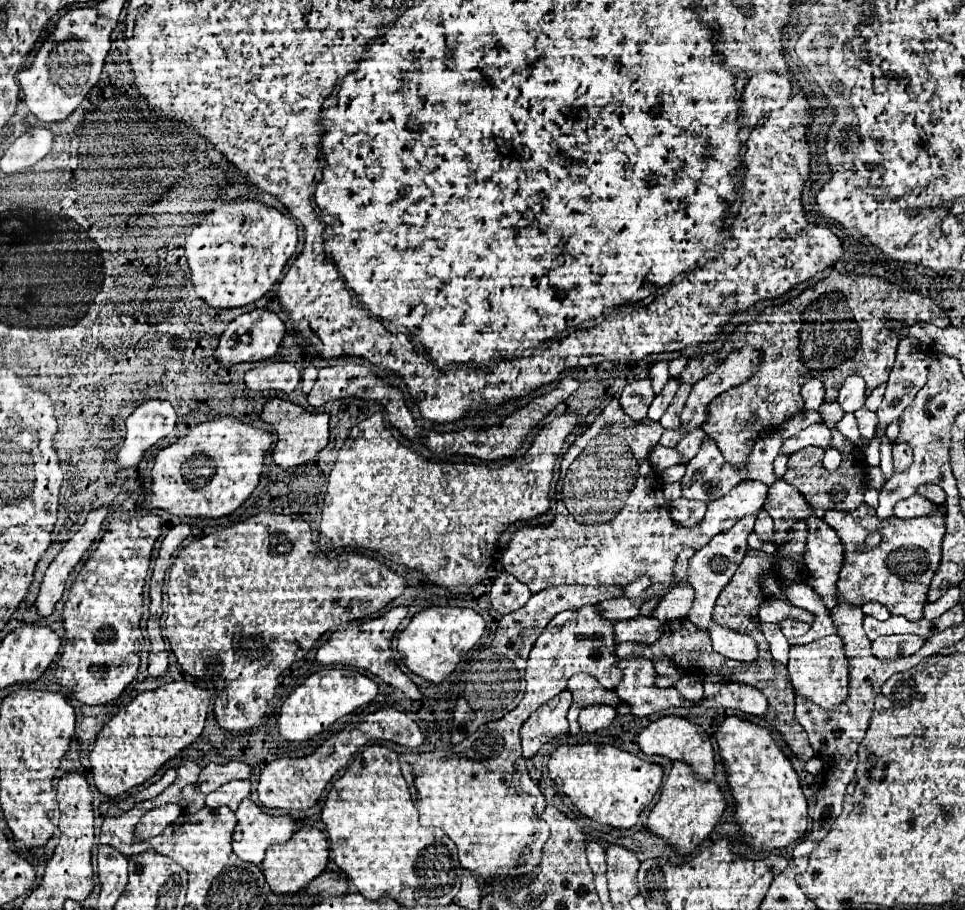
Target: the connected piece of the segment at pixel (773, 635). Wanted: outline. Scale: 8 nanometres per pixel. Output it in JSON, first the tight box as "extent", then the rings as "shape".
{"extent":[760,623,790,663],"shape":[[[760,623],[762,633],[770,645],[770,653],[774,655],[774,661],[778,663],[786,663],[788,661],[788,651],[790,651],[790,643],[784,637],[780,625],[776,623]]]}

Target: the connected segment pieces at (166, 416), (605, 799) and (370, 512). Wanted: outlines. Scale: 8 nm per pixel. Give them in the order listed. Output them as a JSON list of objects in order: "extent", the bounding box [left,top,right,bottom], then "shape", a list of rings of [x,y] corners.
[{"extent":[118,399,176,467],"shape":[[[150,399],[136,407],[126,419],[124,445],[118,451],[118,467],[136,467],[142,455],[162,437],[168,437],[176,425],[176,411],[170,401]]]},{"extent":[548,743,664,829],"shape":[[[600,743],[560,745],[550,755],[548,771],[558,785],[558,791],[568,795],[586,817],[598,821],[600,825],[622,829],[638,823],[640,813],[652,803],[664,775],[658,763],[648,763],[614,745]]]},{"extent":[320,411,576,593],"shape":[[[376,411],[350,429],[348,439],[338,451],[338,459],[328,479],[328,491],[324,497],[322,521],[320,521],[320,549],[340,547],[366,547],[378,551],[394,563],[402,563],[410,569],[424,571],[436,585],[448,587],[452,593],[468,593],[470,587],[482,581],[486,569],[492,565],[492,549],[498,535],[516,521],[528,521],[550,509],[550,481],[554,463],[562,451],[564,439],[576,427],[574,413],[562,413],[548,425],[544,425],[534,437],[526,455],[514,457],[500,469],[488,469],[486,465],[464,461],[432,461],[424,459],[410,447],[404,447],[388,429],[384,413]]]}]

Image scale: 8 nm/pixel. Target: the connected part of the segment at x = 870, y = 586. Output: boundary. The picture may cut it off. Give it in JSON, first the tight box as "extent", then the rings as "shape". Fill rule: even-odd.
{"extent":[828,503,944,621],"shape":[[[862,503],[854,513],[828,511],[828,525],[836,529],[844,545],[844,563],[838,579],[838,599],[852,605],[864,605],[868,601],[882,603],[892,615],[904,615],[910,621],[922,617],[926,593],[930,589],[932,575],[940,563],[940,547],[944,537],[944,515],[928,515],[916,519],[886,519],[880,521],[876,511]],[[880,529],[882,543],[868,551],[858,551],[866,533]]]}

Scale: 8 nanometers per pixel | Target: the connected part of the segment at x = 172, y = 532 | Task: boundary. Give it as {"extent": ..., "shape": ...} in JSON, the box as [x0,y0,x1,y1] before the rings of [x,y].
{"extent":[154,523,192,573],"shape":[[[178,523],[174,527],[168,529],[162,545],[160,545],[160,551],[158,551],[158,557],[156,557],[156,563],[154,563],[154,573],[166,573],[168,565],[170,565],[170,559],[174,557],[176,549],[180,547],[180,543],[190,537],[192,533],[192,527],[188,523]]]}

